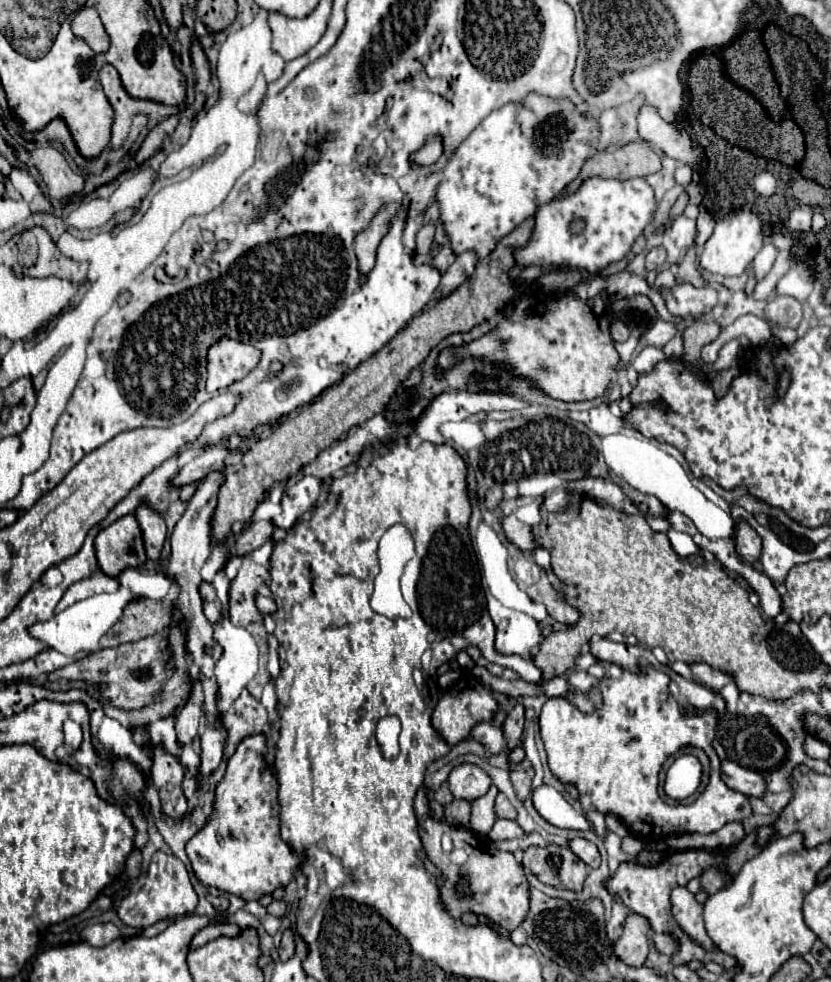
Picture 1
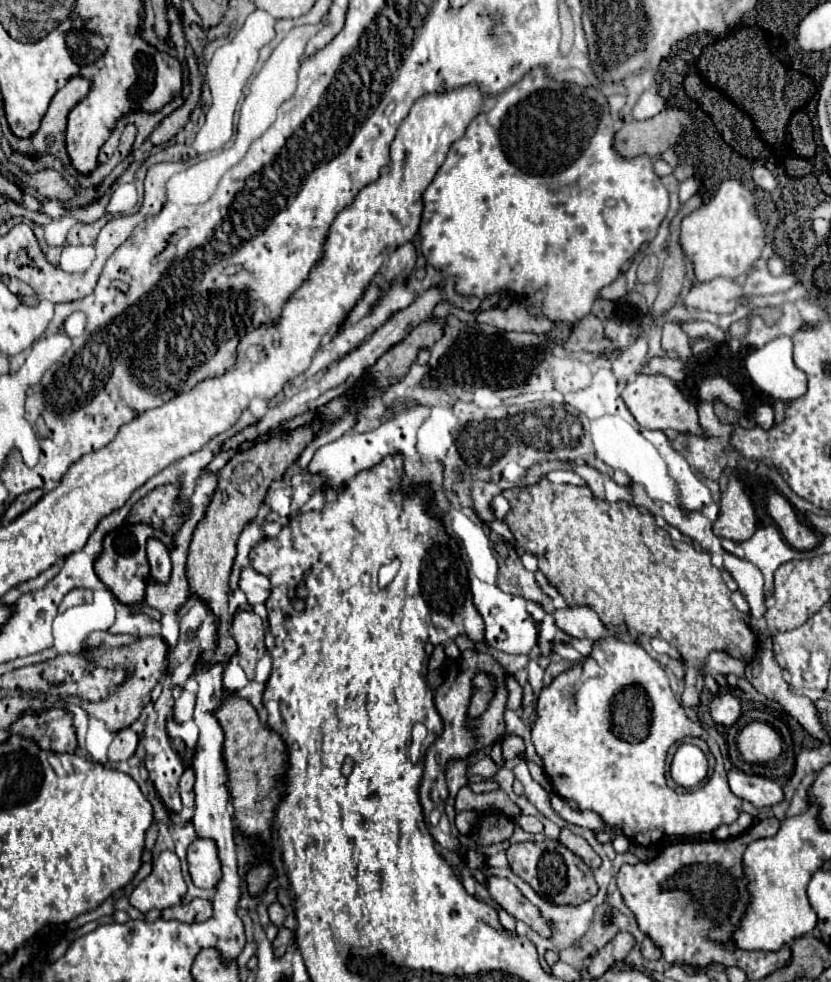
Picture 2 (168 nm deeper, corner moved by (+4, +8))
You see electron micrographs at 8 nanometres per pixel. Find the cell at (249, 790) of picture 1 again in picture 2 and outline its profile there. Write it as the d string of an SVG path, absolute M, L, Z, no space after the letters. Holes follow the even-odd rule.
M197 838L187 850L189 874L193 884L199 888L215 888L221 880L221 862L217 856L217 846L213 840Z

